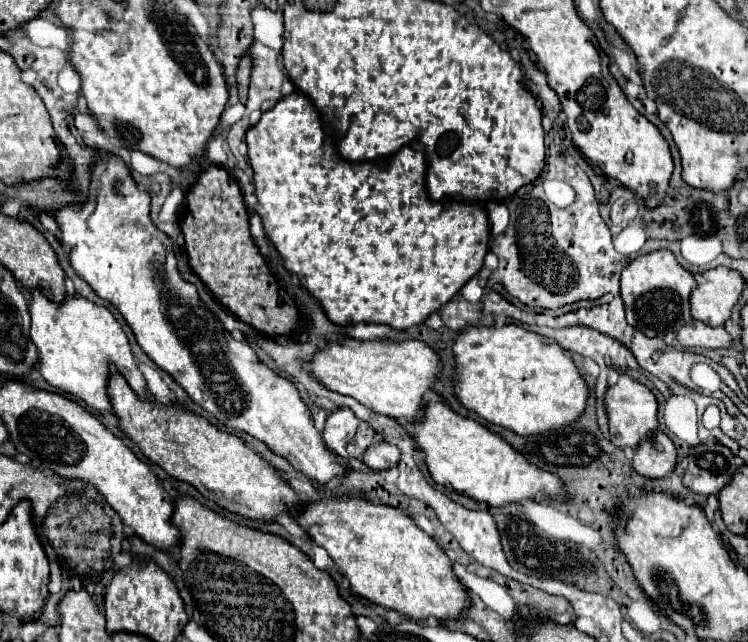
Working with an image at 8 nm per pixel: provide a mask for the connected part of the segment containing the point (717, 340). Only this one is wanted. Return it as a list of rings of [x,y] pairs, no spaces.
[[[688,322],[678,330],[678,344],[686,350],[694,348],[720,348],[722,344],[728,344],[732,338],[724,330],[724,326],[708,326],[700,322]]]

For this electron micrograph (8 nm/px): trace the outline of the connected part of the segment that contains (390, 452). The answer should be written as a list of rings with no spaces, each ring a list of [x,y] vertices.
[[[376,442],[366,448],[362,454],[362,462],[372,470],[384,470],[396,466],[400,460],[400,450],[388,442]]]

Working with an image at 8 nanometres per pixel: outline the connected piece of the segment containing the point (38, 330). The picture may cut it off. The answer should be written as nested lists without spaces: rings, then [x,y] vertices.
[[[36,290],[32,294],[30,316],[30,336],[40,352],[38,370],[44,380],[52,388],[56,388],[58,394],[86,402],[86,406],[98,414],[114,414],[108,396],[110,364],[114,364],[116,370],[126,378],[128,386],[136,392],[136,396],[142,400],[150,400],[148,384],[138,364],[134,362],[128,338],[108,308],[92,304],[82,296],[66,298],[62,304],[54,304]]]

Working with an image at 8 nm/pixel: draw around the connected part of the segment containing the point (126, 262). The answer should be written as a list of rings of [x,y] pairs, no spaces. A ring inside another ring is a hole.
[[[98,154],[90,184],[90,200],[86,204],[74,204],[58,210],[54,218],[62,232],[62,242],[70,246],[70,264],[76,274],[124,316],[140,348],[156,366],[166,370],[186,390],[192,402],[216,416],[216,420],[224,426],[242,430],[264,442],[274,454],[286,458],[298,472],[306,474],[316,484],[328,484],[334,478],[342,480],[346,476],[346,468],[338,462],[336,454],[324,446],[296,386],[264,366],[246,342],[234,340],[224,330],[222,322],[200,302],[196,288],[182,280],[170,238],[150,220],[150,194],[138,190],[130,170],[118,156]]]

